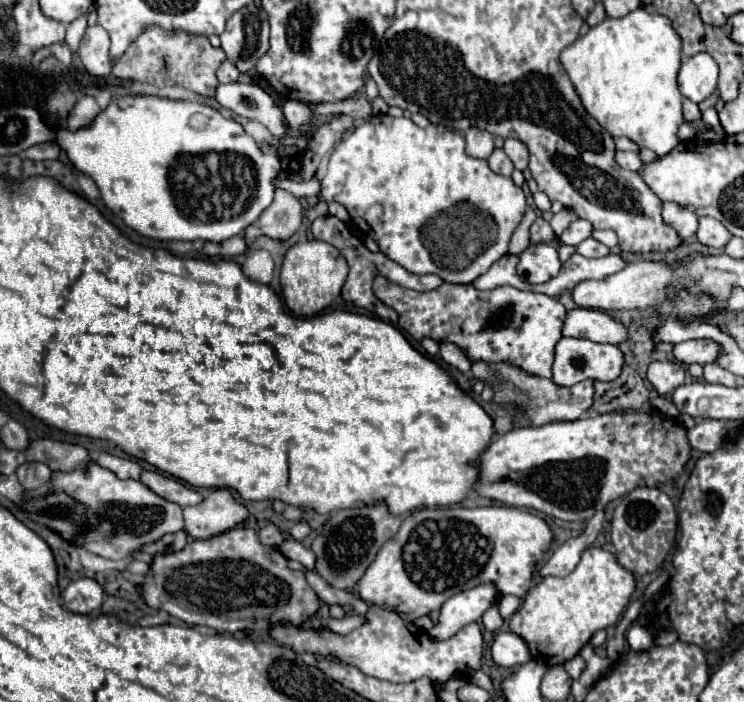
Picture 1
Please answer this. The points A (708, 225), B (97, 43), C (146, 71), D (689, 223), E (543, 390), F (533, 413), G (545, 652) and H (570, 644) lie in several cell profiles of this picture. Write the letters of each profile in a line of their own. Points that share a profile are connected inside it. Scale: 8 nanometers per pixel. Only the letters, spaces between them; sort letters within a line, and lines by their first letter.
A
B
C
D
E F
G H

